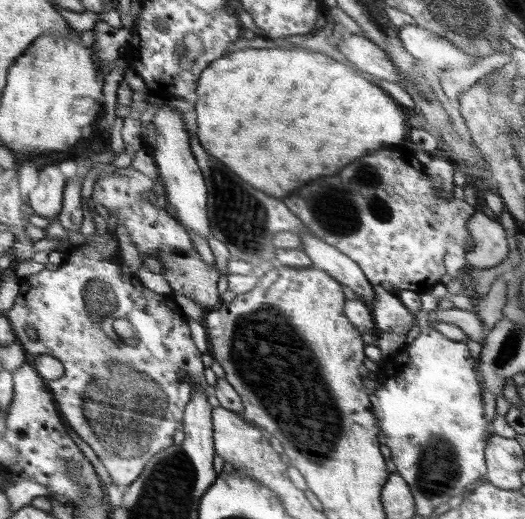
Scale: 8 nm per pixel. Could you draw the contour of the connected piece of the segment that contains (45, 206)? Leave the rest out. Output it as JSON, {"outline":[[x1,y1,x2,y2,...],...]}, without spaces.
{"outline":[[59,165,45,166,40,171,38,184,29,192,27,204,35,214,50,220,57,219,63,205,66,183]]}

